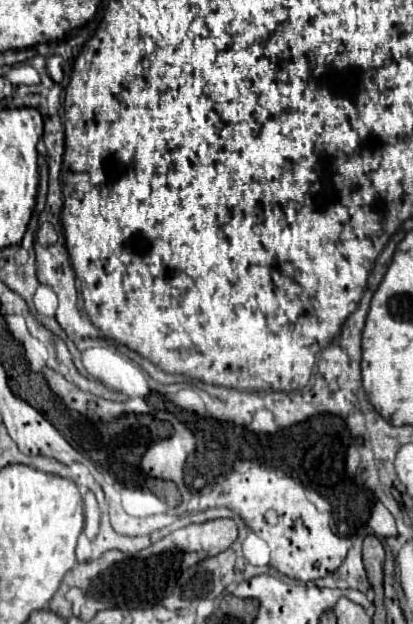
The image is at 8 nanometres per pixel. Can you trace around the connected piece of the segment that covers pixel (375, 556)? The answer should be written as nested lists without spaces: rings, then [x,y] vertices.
[[[367,536],[363,542],[363,564],[369,574],[369,582],[375,590],[375,606],[383,604],[383,562],[385,550],[377,536]]]

